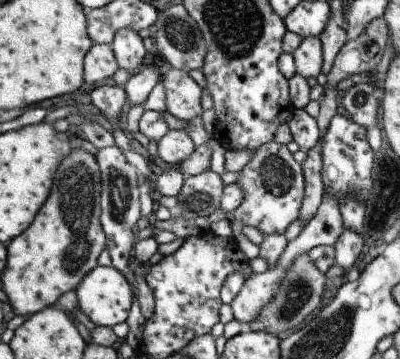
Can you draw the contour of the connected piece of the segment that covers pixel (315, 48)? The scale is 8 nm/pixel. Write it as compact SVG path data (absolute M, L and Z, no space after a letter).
M317 36L301 39L300 44L291 52L295 72L302 78L316 77L321 72L321 40Z

